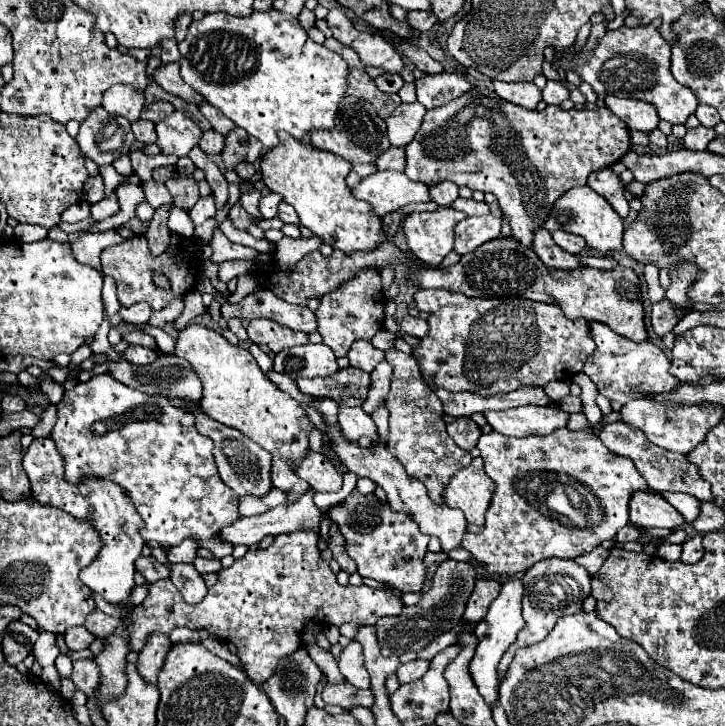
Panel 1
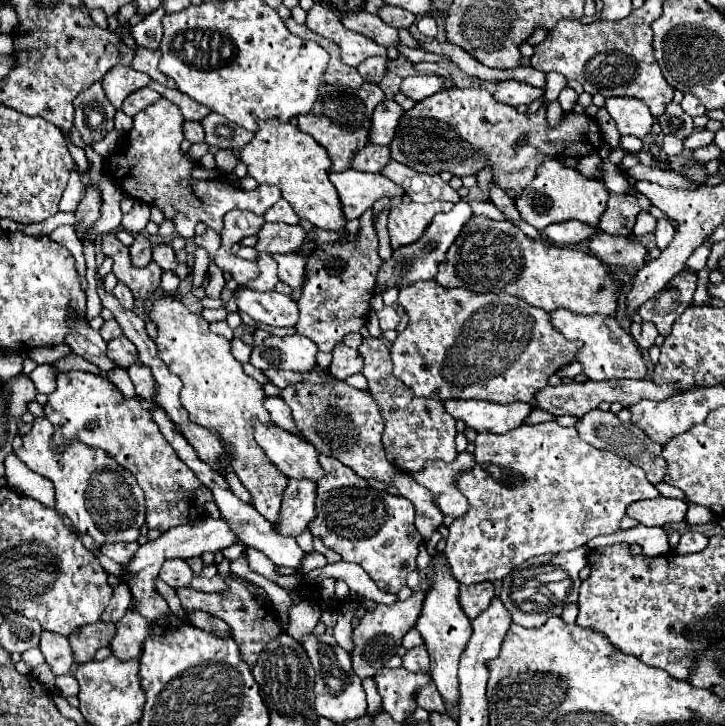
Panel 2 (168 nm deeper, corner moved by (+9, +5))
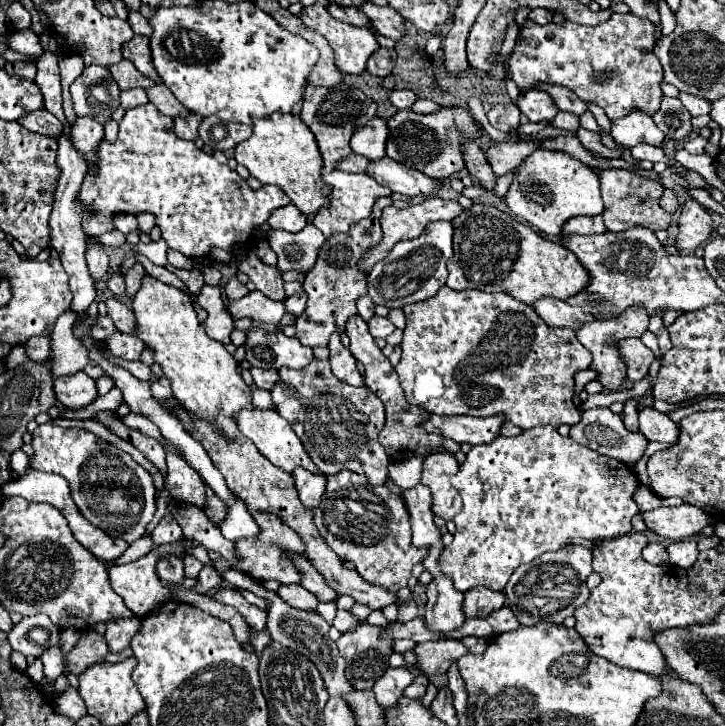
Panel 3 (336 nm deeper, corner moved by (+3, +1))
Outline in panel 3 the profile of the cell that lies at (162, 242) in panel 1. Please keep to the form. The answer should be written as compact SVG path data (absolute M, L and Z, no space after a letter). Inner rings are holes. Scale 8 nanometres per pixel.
M138 262L134 264L130 270L126 270L124 274L124 282L126 282L126 298L134 298L134 294L140 288L140 280L144 276L144 266Z

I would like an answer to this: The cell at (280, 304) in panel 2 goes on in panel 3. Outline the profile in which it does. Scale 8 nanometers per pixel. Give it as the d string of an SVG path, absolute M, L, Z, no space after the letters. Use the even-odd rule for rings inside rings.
M258 290L250 292L248 296L244 296L240 300L228 300L224 310L232 316L232 320L248 316L256 324L278 324L282 320L282 316L286 314L284 302L274 302Z

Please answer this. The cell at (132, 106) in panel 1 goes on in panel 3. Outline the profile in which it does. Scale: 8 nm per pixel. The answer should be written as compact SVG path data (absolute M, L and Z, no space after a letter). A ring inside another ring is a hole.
M120 60L118 64L112 64L110 66L110 72L114 76L114 80L118 82L120 90L130 90L130 88L150 88L154 86L156 82L142 76L136 66L132 66L130 60Z

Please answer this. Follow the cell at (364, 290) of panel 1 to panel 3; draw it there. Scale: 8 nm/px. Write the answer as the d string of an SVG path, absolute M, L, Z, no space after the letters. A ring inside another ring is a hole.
M378 198L376 206L372 208L372 214L356 226L350 226L348 234L332 234L320 248L318 260L314 268L306 274L304 278L304 290L308 294L308 304L306 312L296 320L296 338L304 342L304 346L326 346L328 338L332 332L344 332L346 330L346 320L354 316L356 310L356 300L366 294L366 276L356 268L356 262L360 256L376 246L376 242L382 240L382 228L380 228L380 214L382 208L390 206L392 198Z

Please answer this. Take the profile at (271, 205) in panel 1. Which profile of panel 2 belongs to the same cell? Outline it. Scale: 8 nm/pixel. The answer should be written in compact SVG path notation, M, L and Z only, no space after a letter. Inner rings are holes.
M160 98L134 116L132 132L124 138L124 144L108 158L108 174L114 176L120 190L134 200L162 208L166 218L174 220L176 234L184 238L194 236L194 226L198 222L204 222L206 226L220 232L222 216L226 212L238 208L262 216L282 198L278 186L260 184L258 188L244 192L222 178L218 170L206 170L200 163L189 160L186 152L180 150L180 144L184 140L182 124L184 118L178 106L166 98Z

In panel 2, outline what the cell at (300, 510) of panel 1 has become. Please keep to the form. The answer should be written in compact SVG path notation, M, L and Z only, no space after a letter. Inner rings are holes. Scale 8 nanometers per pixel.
M206 516L206 518L200 518L198 522L166 530L164 534L160 534L160 538L150 540L148 544L140 546L138 554L132 558L132 562L124 566L124 578L122 578L132 590L136 610L144 618L148 618L150 622L154 622L158 618L166 618L170 614L170 608L168 608L166 600L156 592L156 586L154 586L154 578L158 576L158 570L164 564L164 560L168 560L168 558L188 560L192 556L202 556L204 552L224 550L224 548L228 548L236 542L238 542L238 538L234 538L234 530L230 530L230 526L226 526L226 522L222 522L222 518L214 520L214 518Z

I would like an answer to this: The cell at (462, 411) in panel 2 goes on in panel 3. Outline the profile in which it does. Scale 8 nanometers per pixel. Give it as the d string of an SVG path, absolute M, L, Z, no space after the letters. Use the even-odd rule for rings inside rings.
M430 416L424 422L424 430L440 434L444 438L452 438L454 442L470 442L486 444L498 436L500 426L504 424L504 416L488 416L488 418L472 418L472 416Z

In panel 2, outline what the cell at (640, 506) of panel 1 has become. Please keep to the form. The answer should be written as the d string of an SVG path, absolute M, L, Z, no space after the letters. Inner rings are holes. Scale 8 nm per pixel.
M658 496L654 500L642 500L628 506L626 514L644 526L664 526L682 522L686 516L686 502Z

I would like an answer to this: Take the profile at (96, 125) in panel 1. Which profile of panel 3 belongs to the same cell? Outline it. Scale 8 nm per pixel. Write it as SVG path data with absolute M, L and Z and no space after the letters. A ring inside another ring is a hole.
M90 64L72 82L70 94L76 116L92 116L106 124L120 104L120 88L106 66Z

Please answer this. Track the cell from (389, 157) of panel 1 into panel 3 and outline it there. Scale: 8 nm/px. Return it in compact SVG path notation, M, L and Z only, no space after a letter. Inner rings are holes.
M350 154L348 158L342 158L336 168L338 170L344 170L344 172L364 172L368 166L368 160L366 158L360 158L358 154Z

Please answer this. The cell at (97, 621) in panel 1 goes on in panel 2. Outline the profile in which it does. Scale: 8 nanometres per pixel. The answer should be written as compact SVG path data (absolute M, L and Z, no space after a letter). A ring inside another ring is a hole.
M98 620L96 624L86 624L68 636L74 650L74 660L80 664L92 660L94 652L102 646L108 646L112 638L114 638L114 624L102 620Z

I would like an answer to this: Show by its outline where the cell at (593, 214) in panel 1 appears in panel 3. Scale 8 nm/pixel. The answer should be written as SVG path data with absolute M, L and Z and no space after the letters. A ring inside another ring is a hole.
M542 148L534 150L514 170L514 180L508 194L504 196L504 202L512 214L524 218L530 226L538 228L546 236L558 236L562 224L574 216L594 216L602 214L604 210L600 184L592 168L566 152L552 152Z

